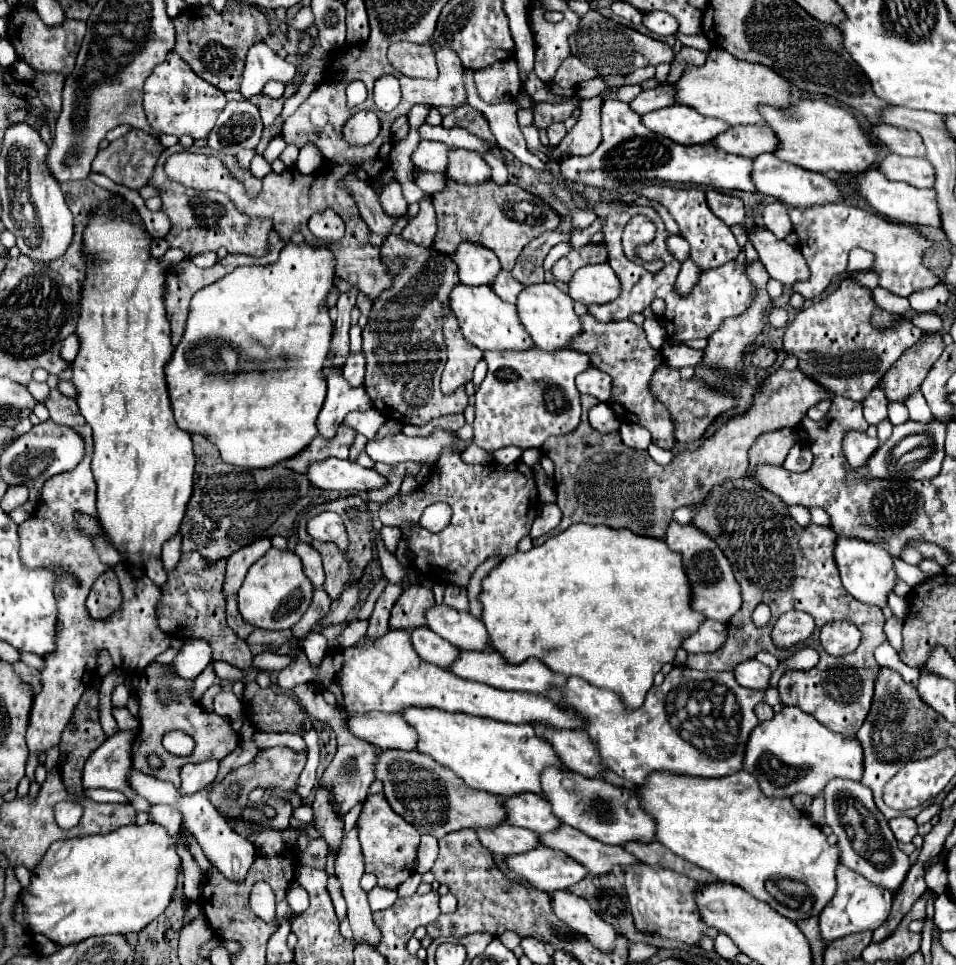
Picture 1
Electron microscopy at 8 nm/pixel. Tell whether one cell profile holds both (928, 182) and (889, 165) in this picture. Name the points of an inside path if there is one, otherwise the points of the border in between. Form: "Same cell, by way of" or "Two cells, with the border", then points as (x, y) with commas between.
Same cell, by way of (908, 176)

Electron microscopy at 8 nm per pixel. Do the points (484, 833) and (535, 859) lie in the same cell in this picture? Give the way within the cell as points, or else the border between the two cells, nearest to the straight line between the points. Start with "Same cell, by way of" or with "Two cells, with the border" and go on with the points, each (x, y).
Two cells, with the border (510, 874), (509, 868), (506, 864), (506, 857), (523, 854), (524, 852), (530, 852), (531, 849), (539, 848), (541, 845)

